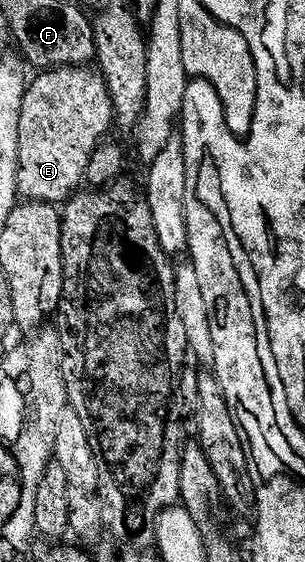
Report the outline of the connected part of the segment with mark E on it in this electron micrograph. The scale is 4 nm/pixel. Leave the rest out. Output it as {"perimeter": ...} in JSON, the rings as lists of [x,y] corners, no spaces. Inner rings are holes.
{"perimeter":[[[61,66],[40,70],[25,87],[22,110],[18,114],[16,191],[21,197],[63,202],[81,187],[91,152],[109,135],[108,127],[114,124],[104,77],[90,69]]]}

